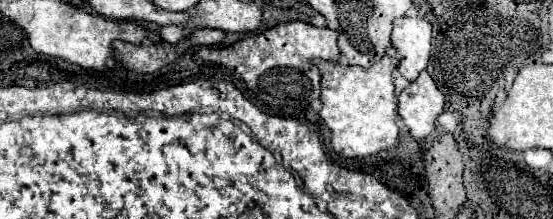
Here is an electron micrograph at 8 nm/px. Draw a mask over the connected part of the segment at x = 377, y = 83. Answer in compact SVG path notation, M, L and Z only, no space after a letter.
M393 56L379 58L371 68L343 66L341 62L313 60L321 72L321 102L323 108L319 116L331 130L333 150L347 158L369 156L387 150L397 144L399 126L395 122L397 98L393 86Z

